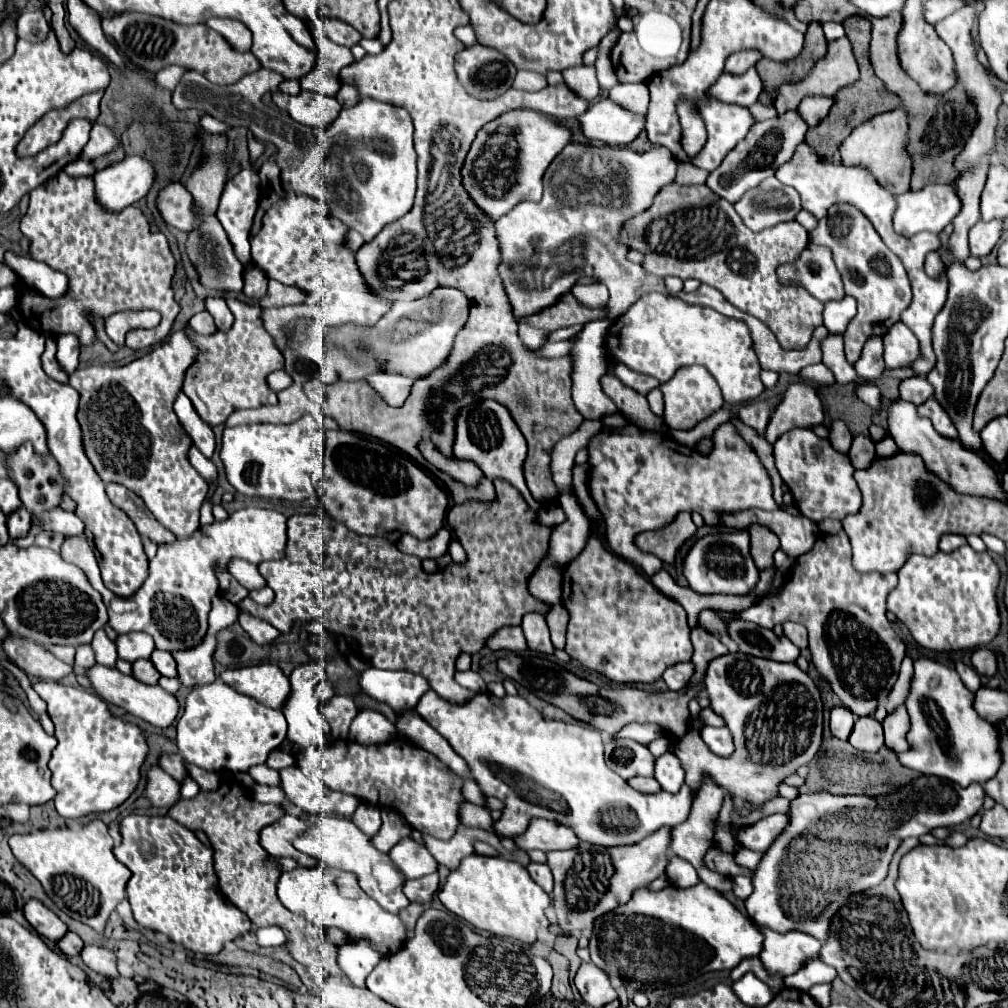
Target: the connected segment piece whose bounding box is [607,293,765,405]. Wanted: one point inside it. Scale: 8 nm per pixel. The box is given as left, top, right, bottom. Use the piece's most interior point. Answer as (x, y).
(658, 335)

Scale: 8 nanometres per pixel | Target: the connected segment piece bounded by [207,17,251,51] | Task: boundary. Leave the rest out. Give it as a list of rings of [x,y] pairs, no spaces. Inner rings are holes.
[[[211,17],[207,23],[211,25],[211,29],[221,33],[237,51],[251,49],[251,33],[241,21],[233,21],[227,17]]]

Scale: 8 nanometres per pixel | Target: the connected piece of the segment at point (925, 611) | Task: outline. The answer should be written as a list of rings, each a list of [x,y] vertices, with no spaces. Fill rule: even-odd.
[[[969,545],[959,547],[953,553],[935,553],[933,557],[911,555],[899,569],[899,585],[887,597],[887,609],[897,615],[897,619],[909,629],[913,639],[933,651],[961,651],[987,645],[1001,627],[1001,613],[997,605],[997,585],[1001,571],[991,559],[991,555],[977,553]]]

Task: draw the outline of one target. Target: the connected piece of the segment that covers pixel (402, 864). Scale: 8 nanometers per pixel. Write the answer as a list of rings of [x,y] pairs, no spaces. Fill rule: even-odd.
[[[401,839],[399,843],[395,843],[389,849],[389,857],[407,879],[417,879],[437,871],[437,861],[433,859],[433,855],[415,839]]]

